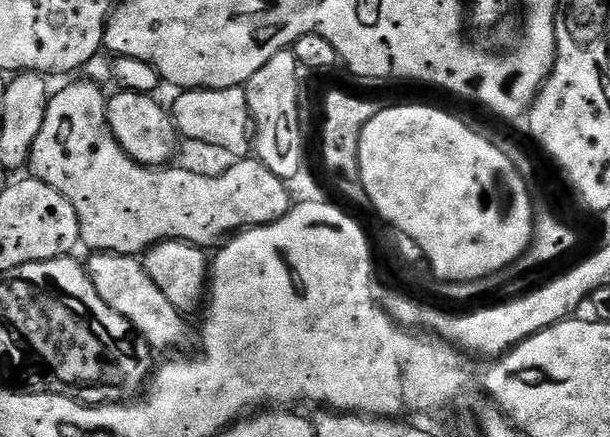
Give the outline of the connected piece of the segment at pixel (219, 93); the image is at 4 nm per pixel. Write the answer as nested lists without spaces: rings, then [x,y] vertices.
[[[196,87],[178,93],[172,106],[174,126],[181,138],[195,139],[210,147],[223,147],[226,151],[242,151],[252,143],[252,120],[245,87],[212,89]]]

